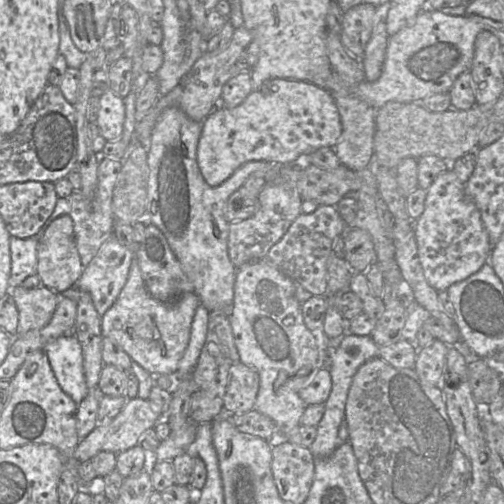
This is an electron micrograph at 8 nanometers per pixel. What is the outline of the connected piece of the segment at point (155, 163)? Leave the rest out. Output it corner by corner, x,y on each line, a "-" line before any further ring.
170,107
165,109
160,115
156,126
153,130
151,137
151,145
150,149
147,152
147,163
149,167
149,177
147,183
147,209
146,209
146,221
157,226
161,232
165,235
169,246
171,247
173,253
176,258
180,262
184,272
188,276
189,280
194,285
194,292
198,295
200,299
200,304
203,305
209,312
212,311
223,311
229,312
229,315
232,310
233,297
234,297
234,283
237,269
232,264
229,255
228,255
228,232
229,232
229,223
226,221
224,216
224,209
226,202
231,194
237,191
247,180
247,178
251,174
260,174
266,181
266,183
275,182
279,177
280,166
282,165
274,165
272,163
263,162
263,161
250,161
243,165
241,165
228,179
226,179
222,184
216,187
209,186
204,178
201,175
201,172
198,168
197,164
197,146
199,142
199,138
202,130
202,122
197,122
190,119
181,109
177,107

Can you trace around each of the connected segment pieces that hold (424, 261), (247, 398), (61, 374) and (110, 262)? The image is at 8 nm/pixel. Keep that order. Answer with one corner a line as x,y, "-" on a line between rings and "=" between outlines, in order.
450,168
440,173
427,189
424,211
414,221
413,226
418,248
418,257
425,278
438,292
445,291
452,284
465,280
490,260
493,245
483,226
480,211
465,193
465,184
458,179
=
238,361
231,366
223,399
223,413
243,414
254,409
260,378
258,372
=
75,335
61,336
49,343
44,352
61,389
79,405
90,391
80,342
=
112,235
83,269
76,286
91,295
101,317
114,304
126,284
133,258
134,253

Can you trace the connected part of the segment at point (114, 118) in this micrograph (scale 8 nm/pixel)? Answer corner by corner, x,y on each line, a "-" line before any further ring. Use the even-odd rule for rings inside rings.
108,89
100,96
100,108
96,124
106,141
121,138
125,121
124,99

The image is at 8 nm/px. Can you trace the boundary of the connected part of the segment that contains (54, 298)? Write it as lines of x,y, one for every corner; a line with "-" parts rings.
9,286
7,294
13,297
19,313
17,335
46,326
52,319
59,301
59,294
45,286

